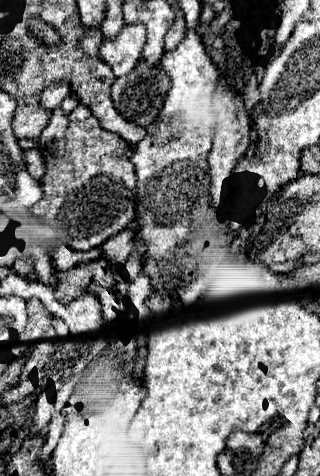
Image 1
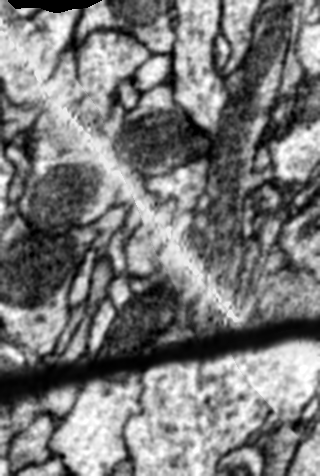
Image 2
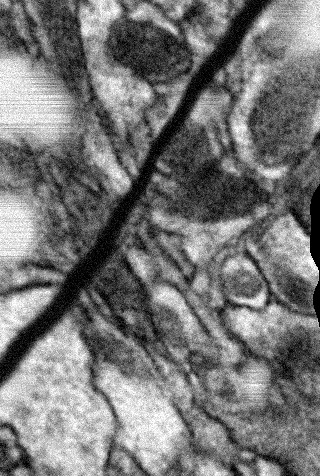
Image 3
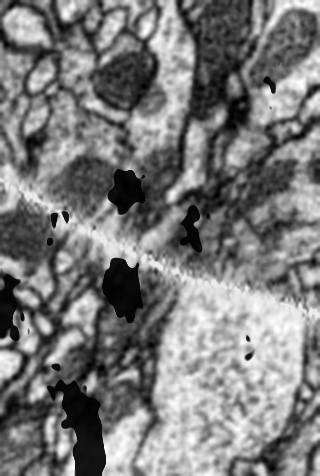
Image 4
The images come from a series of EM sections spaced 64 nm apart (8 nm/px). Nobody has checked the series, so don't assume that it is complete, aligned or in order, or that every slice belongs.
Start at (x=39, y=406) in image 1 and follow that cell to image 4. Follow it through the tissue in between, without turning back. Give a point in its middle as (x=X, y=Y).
(x=48, y=423)

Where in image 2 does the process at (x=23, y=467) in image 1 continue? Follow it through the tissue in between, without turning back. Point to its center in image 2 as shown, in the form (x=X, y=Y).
(x=30, y=447)

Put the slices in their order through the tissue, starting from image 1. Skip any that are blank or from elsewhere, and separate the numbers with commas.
1, 4, 3, 2

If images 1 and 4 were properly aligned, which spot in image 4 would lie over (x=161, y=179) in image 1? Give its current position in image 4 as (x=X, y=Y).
(x=143, y=157)

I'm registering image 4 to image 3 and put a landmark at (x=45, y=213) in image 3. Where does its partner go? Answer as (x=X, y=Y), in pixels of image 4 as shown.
(x=247, y=231)

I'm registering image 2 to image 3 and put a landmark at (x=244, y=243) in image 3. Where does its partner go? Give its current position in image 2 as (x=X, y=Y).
(x=0, y=331)

